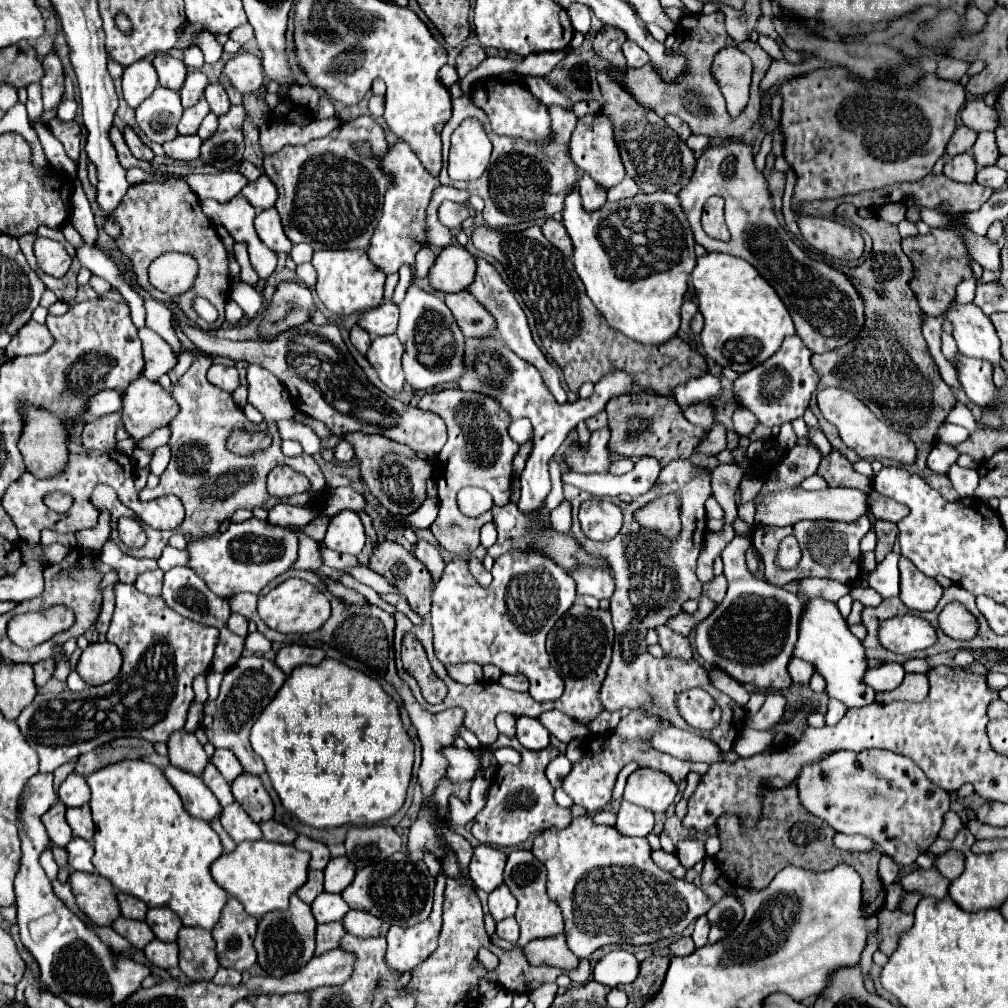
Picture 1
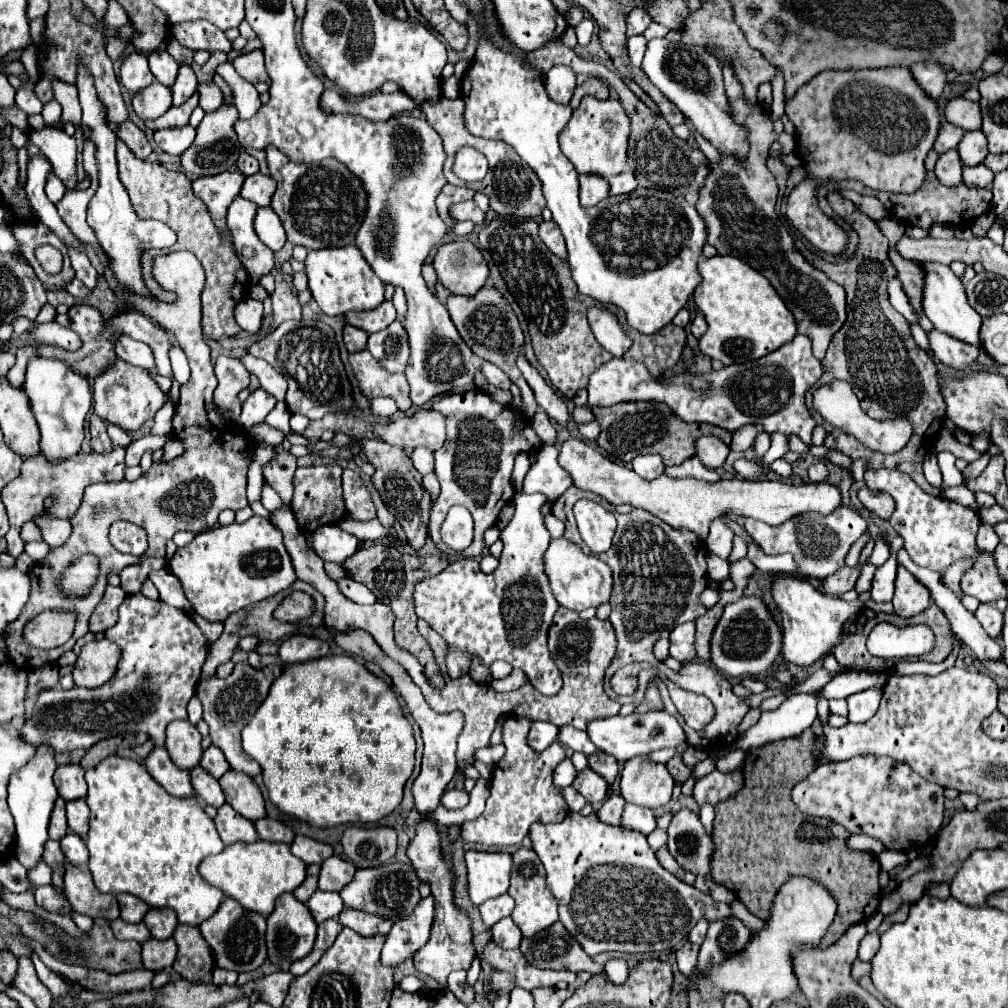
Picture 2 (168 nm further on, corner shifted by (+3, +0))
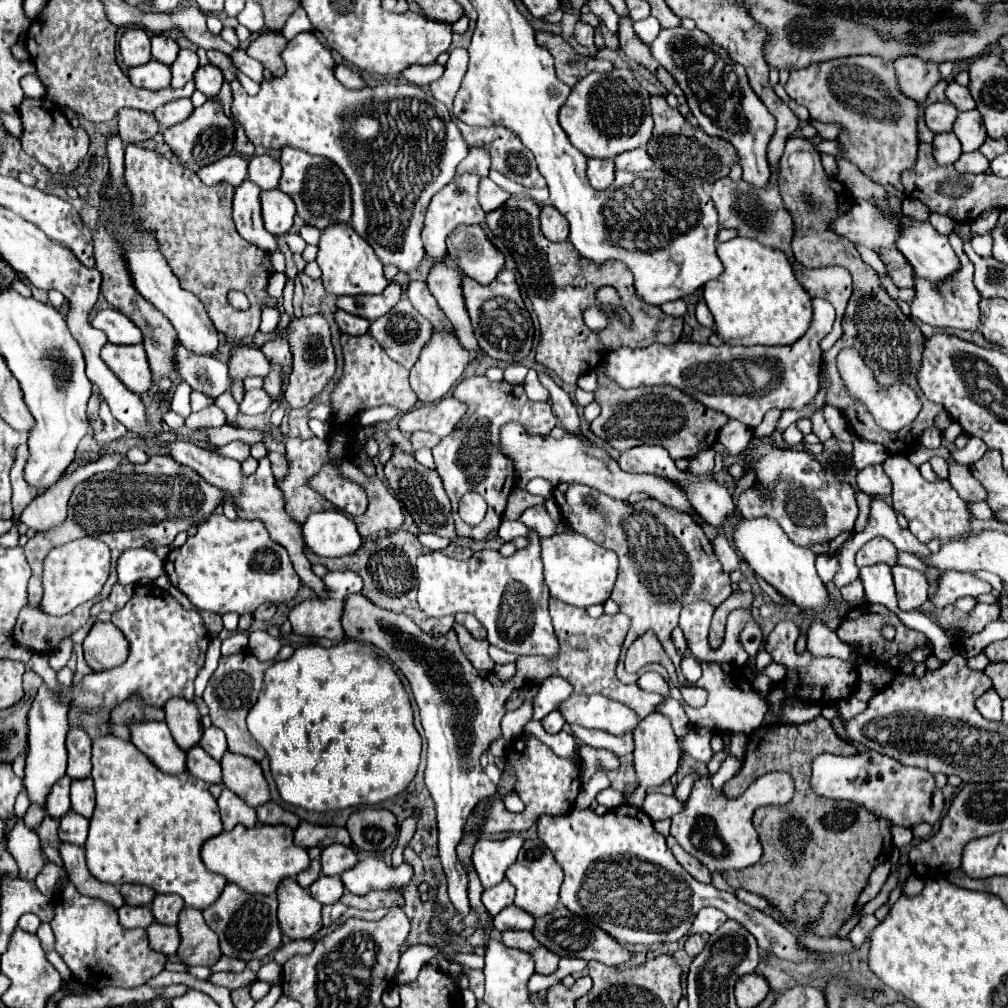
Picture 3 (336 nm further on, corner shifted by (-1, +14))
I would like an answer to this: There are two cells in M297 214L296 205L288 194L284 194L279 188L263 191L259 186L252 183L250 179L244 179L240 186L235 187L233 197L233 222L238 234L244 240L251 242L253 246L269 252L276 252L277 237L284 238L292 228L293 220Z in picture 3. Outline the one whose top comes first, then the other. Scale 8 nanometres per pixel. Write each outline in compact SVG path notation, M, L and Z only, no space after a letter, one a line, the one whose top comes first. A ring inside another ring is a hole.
M244 179L240 186L235 187L233 197L233 222L238 234L244 240L251 242L253 246L269 252L276 252L277 237L270 234L264 226L261 214L261 193L263 190L252 183L250 179Z
M275 188L275 190L263 191L260 200L261 214L266 230L274 237L284 238L289 234L297 214L292 198L279 188Z

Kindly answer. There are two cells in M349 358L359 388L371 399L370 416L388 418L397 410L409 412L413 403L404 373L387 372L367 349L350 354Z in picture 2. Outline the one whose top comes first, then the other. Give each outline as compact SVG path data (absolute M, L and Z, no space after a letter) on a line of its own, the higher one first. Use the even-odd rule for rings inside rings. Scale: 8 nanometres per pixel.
M367 349L350 354L349 358L364 396L370 399L391 397L395 399L400 411L409 412L413 403L409 397L409 385L404 373L387 372Z
M377 397L376 399L371 399L369 405L369 414L372 417L388 418L399 410L395 399L391 397Z

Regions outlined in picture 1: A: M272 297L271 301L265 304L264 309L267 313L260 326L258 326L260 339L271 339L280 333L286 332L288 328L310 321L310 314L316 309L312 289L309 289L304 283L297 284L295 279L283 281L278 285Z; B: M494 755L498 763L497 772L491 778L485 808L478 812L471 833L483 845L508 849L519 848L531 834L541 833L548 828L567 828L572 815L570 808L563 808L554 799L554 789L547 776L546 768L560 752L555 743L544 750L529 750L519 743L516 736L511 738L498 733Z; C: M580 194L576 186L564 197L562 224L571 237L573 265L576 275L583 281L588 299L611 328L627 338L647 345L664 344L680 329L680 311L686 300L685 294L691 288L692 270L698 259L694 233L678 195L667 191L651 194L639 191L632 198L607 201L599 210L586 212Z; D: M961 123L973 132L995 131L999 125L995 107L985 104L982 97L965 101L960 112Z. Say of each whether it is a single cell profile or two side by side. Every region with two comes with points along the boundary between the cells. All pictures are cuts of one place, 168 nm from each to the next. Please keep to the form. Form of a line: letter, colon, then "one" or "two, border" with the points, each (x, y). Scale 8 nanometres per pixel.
A: one
B: two, border (501, 747), (514, 748), (520, 759), (516, 763), (506, 762), (498, 765)
C: one
D: one

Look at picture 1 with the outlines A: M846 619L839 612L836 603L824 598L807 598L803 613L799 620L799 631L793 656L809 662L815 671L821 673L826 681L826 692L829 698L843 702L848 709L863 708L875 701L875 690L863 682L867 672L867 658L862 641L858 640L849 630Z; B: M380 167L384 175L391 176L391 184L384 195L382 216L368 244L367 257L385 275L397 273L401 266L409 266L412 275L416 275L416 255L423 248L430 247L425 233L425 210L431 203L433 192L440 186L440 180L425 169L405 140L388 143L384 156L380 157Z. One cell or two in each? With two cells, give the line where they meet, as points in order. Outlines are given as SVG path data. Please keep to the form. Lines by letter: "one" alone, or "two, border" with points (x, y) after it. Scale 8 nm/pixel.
A: one
B: one

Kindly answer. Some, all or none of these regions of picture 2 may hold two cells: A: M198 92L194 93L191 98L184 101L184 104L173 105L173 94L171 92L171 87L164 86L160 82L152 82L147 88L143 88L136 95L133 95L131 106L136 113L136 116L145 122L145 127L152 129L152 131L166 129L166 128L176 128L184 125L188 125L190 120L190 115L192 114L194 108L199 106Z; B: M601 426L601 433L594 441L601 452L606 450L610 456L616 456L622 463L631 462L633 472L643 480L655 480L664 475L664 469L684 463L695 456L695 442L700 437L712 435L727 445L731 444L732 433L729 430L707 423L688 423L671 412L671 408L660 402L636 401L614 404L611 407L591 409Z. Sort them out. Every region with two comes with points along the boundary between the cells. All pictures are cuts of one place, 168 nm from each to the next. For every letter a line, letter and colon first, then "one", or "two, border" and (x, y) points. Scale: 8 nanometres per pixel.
A: two, border (173, 105), (156, 119), (145, 122)
B: two, border (632, 462), (638, 455), (655, 453), (661, 457), (665, 466)

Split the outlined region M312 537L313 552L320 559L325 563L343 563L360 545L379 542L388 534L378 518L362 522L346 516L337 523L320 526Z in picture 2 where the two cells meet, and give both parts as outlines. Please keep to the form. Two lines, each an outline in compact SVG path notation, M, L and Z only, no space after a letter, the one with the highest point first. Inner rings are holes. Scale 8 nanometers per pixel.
M346 516L338 520L336 525L340 527L341 530L356 536L361 545L376 543L382 538L388 538L386 529L381 525L378 518L373 518L368 522L362 522Z
M336 523L320 526L312 537L313 552L325 563L343 563L361 545L356 536L341 530Z

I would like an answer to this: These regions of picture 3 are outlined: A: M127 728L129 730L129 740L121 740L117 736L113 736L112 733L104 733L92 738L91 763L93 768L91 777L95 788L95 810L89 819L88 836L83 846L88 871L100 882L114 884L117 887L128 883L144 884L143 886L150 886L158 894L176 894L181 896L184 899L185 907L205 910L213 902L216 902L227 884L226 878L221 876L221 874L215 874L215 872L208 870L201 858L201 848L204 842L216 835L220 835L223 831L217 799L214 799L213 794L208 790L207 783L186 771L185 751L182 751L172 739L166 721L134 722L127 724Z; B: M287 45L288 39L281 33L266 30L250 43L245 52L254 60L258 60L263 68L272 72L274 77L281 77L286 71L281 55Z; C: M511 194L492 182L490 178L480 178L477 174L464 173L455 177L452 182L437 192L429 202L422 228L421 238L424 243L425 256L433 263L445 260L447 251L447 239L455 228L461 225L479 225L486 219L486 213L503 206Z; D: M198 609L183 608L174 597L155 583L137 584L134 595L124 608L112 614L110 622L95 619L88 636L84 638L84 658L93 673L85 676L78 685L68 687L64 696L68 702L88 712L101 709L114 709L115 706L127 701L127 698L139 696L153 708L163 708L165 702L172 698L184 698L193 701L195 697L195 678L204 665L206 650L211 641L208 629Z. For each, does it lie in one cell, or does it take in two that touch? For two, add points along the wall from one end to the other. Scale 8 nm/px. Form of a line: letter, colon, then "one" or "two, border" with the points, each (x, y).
A: two, border (128, 740), (163, 771), (172, 774), (185, 771)
B: one
C: two, border (480, 178), (477, 200), (486, 212)
D: two, border (111, 620), (127, 639), (128, 654), (120, 665), (94, 672)

